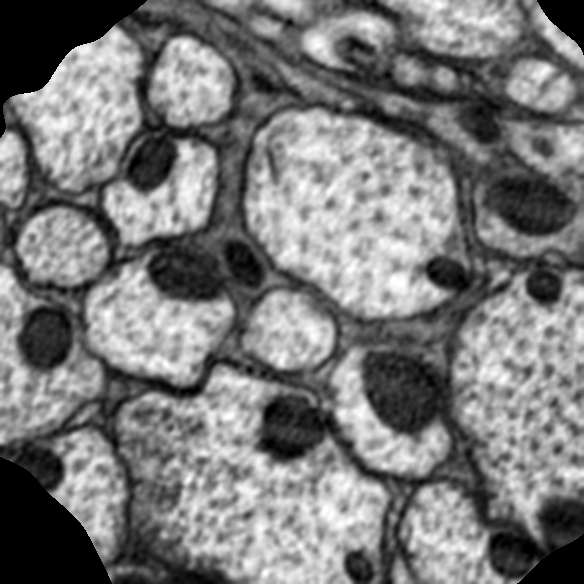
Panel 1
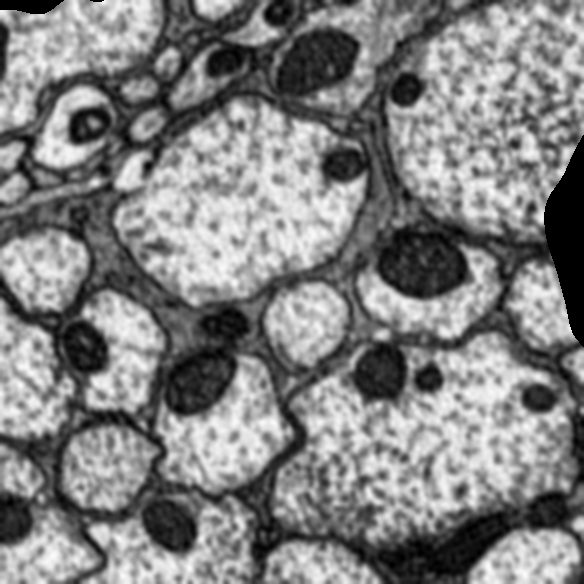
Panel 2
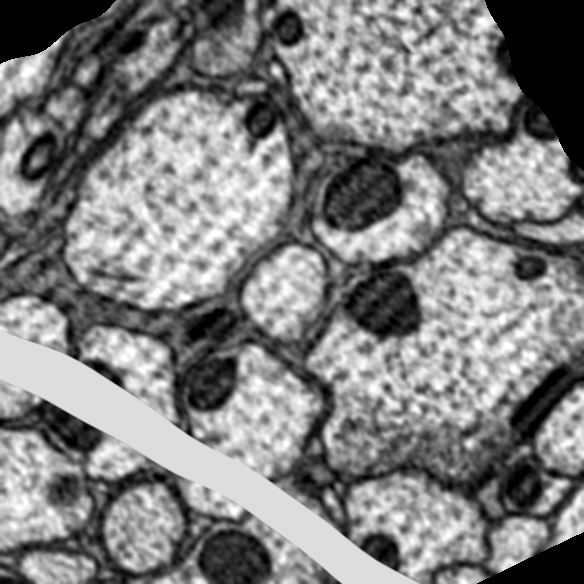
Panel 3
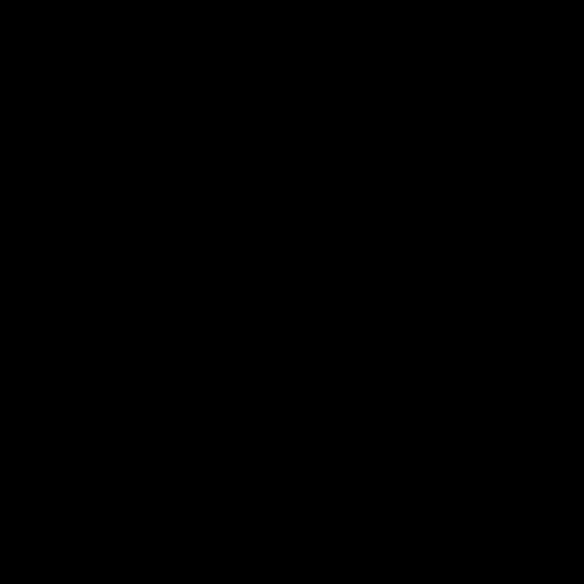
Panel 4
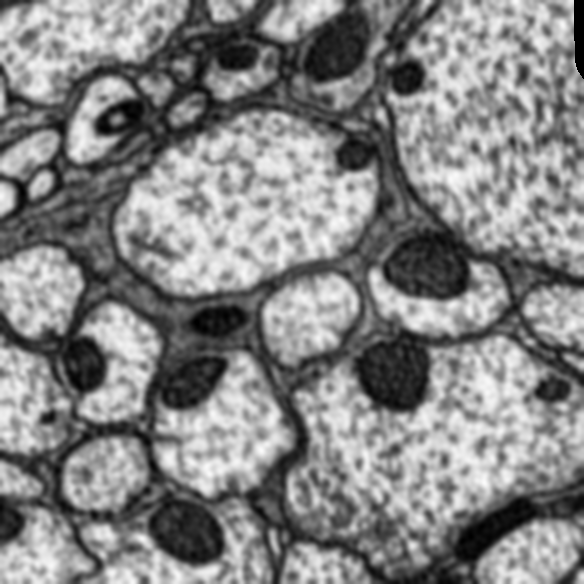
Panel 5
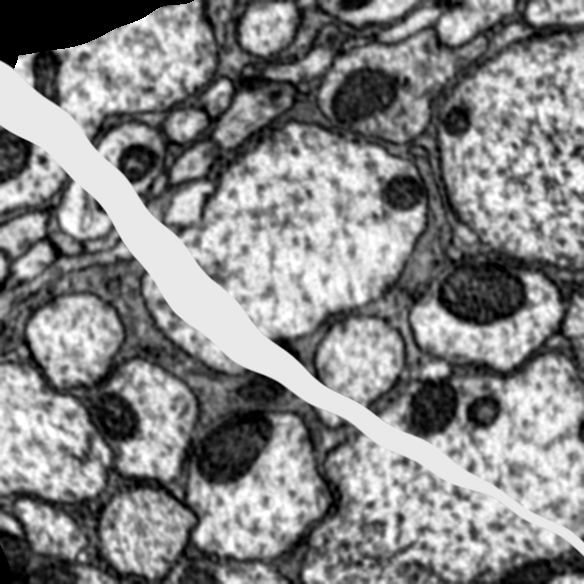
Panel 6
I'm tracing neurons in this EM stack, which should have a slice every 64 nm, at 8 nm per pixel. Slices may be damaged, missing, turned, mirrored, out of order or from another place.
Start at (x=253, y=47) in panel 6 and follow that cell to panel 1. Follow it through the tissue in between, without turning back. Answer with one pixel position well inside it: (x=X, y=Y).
(x=535, y=84)

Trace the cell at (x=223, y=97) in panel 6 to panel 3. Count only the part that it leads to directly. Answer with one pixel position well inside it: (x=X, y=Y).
(x=88, y=74)

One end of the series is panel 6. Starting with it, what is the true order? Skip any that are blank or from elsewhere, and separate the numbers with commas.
6, 2, 1, 5, 3

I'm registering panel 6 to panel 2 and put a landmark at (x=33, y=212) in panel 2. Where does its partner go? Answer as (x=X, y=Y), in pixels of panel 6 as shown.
(x=64, y=279)

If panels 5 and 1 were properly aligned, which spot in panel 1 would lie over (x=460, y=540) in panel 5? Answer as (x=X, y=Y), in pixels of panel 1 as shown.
(x=189, y=574)

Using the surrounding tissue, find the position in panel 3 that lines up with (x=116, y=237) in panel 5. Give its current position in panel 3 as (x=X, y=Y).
(x=77, y=274)

